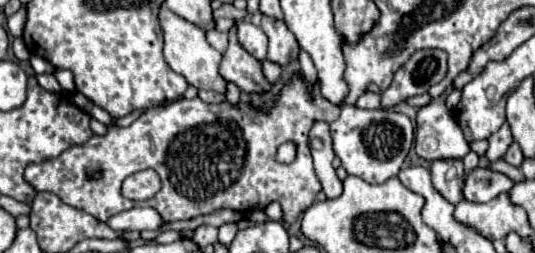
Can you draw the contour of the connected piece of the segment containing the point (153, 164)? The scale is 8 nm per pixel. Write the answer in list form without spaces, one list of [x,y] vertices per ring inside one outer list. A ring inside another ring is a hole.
[[[295,73],[291,77],[291,81],[281,89],[279,99],[269,111],[251,107],[241,101],[235,105],[229,101],[211,105],[201,101],[199,97],[195,99],[181,97],[179,101],[171,101],[167,105],[159,105],[145,111],[129,127],[117,127],[111,123],[105,135],[93,135],[83,145],[71,145],[55,159],[27,165],[25,181],[35,191],[51,191],[63,203],[77,207],[97,217],[99,221],[107,221],[109,217],[127,211],[131,207],[145,207],[145,205],[157,209],[165,221],[181,221],[199,215],[209,215],[217,209],[233,209],[233,211],[249,213],[255,209],[265,209],[271,201],[279,201],[283,209],[281,223],[285,229],[289,229],[289,225],[315,203],[317,193],[321,191],[321,183],[315,175],[313,157],[309,151],[309,131],[315,121],[327,121],[327,123],[335,121],[339,117],[339,109],[341,105],[331,105],[327,99],[321,97],[319,81],[315,85],[309,85],[303,73]],[[287,141],[293,141],[297,145],[297,155],[289,165],[277,161],[277,147]],[[149,167],[157,169],[163,181],[161,191],[149,201],[125,199],[121,195],[121,183],[125,181],[125,177]],[[97,169],[101,171],[101,177],[89,179],[89,173]]]

